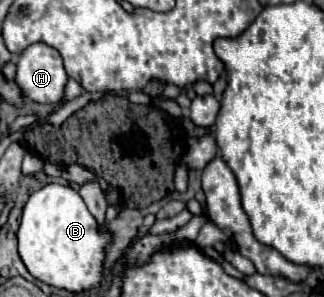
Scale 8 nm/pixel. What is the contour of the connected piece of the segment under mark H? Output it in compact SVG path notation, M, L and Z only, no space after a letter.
M46 43L26 47L16 61L16 85L24 97L36 103L58 103L62 99L68 75L62 57Z

